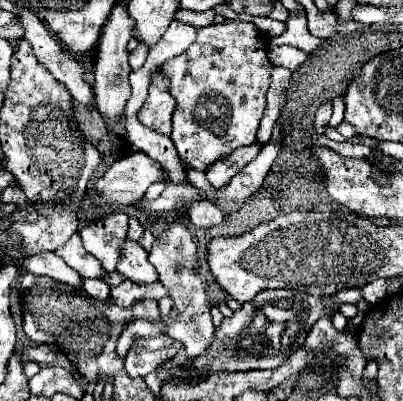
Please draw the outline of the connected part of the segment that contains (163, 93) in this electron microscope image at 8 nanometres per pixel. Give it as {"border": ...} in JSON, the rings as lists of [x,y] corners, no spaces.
{"border":[[[157,71],[151,75],[149,97],[139,109],[137,117],[143,125],[161,131],[163,135],[171,133],[171,113],[175,109],[175,99],[169,93],[169,79]]]}

